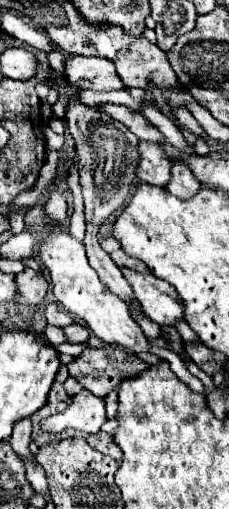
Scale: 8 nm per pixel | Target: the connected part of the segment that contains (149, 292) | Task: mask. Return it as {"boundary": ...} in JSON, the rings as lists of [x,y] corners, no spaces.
{"boundary":[[[123,269],[123,275],[131,283],[143,313],[151,321],[155,321],[157,325],[171,325],[171,327],[175,327],[177,321],[183,321],[183,303],[177,297],[173,285],[157,279],[151,273],[137,273]]]}

